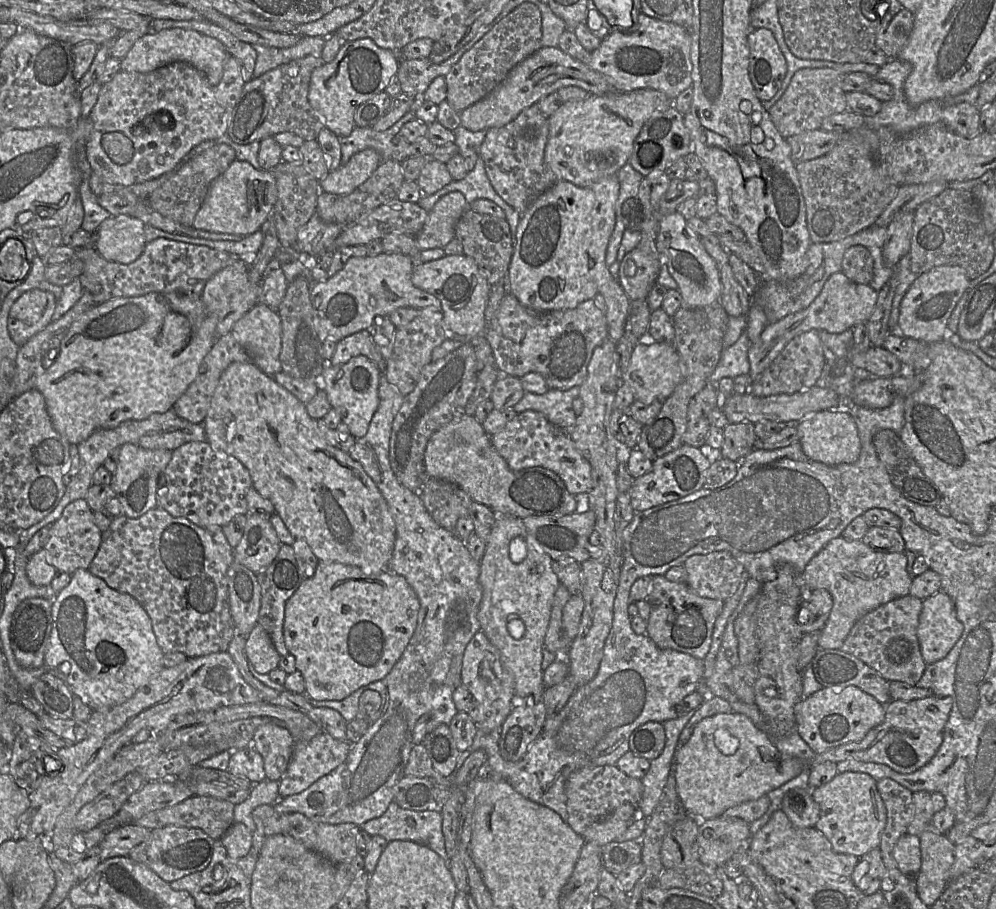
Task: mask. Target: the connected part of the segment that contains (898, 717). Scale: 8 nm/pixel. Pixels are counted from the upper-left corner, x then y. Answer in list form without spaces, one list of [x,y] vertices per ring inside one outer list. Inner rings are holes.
[[[935,695],[919,700],[891,699],[885,705],[884,721],[871,729],[863,739],[849,742],[815,754],[812,766],[824,762],[838,763],[849,758],[884,764],[898,773],[912,773],[927,764],[938,751],[943,730],[952,707],[950,697]]]

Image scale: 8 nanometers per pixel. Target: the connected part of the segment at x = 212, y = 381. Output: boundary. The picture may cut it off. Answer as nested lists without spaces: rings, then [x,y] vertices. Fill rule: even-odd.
[[[228,333],[216,340],[198,376],[173,405],[177,416],[194,424],[203,423],[222,373],[234,362],[253,363],[232,333]]]

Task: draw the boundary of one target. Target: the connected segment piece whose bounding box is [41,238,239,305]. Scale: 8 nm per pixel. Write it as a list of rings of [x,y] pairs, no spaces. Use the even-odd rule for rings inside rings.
[[[157,238],[146,243],[142,254],[129,264],[105,260],[94,246],[61,245],[41,259],[48,266],[66,263],[72,258],[83,260],[84,270],[79,279],[83,290],[91,292],[98,305],[115,298],[137,297],[152,292],[182,292],[201,296],[207,281],[239,256],[207,246]]]

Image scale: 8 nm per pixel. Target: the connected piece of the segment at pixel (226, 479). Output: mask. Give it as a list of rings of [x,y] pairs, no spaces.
[[[207,441],[189,442],[172,451],[169,464],[158,478],[157,507],[166,510],[174,517],[187,518],[200,527],[211,525],[222,527],[238,514],[248,516],[246,493],[252,486],[249,471],[238,459],[213,449]]]

